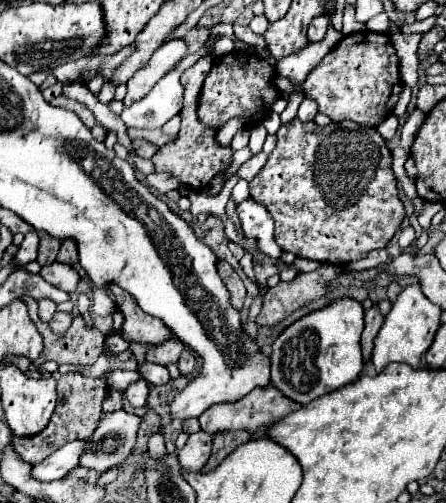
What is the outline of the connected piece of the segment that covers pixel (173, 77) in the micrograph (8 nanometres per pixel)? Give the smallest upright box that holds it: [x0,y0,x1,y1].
[119,37,234,128]

